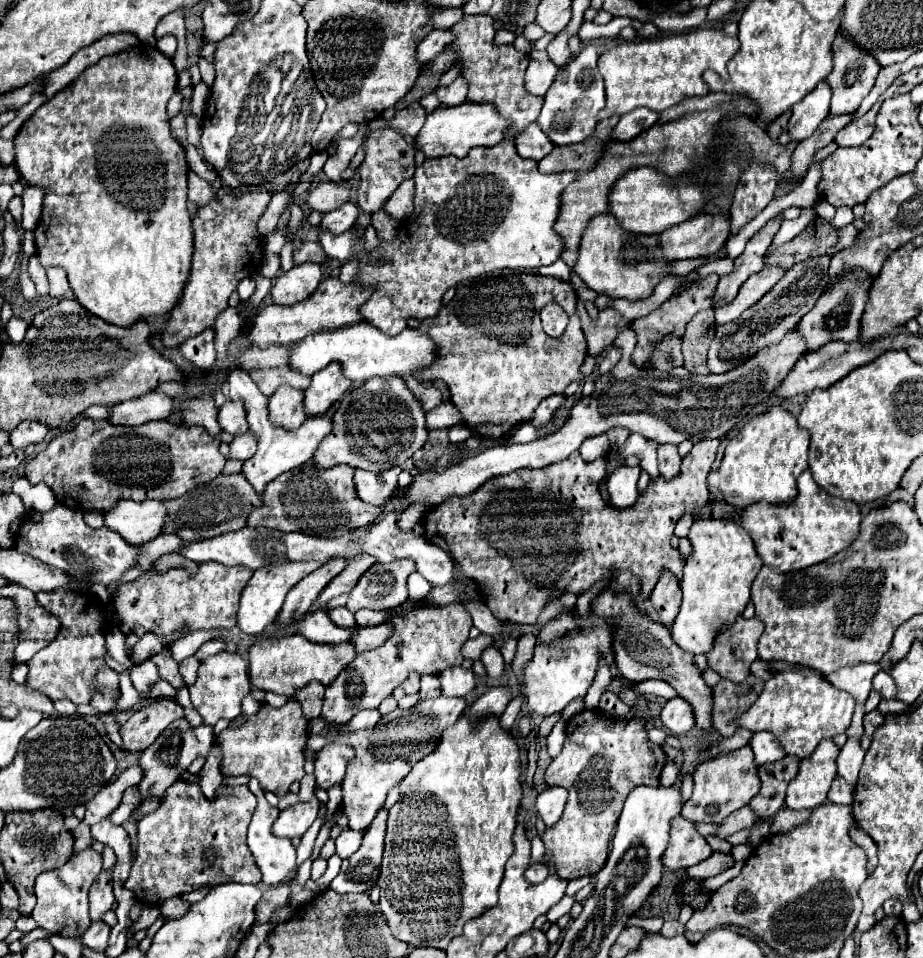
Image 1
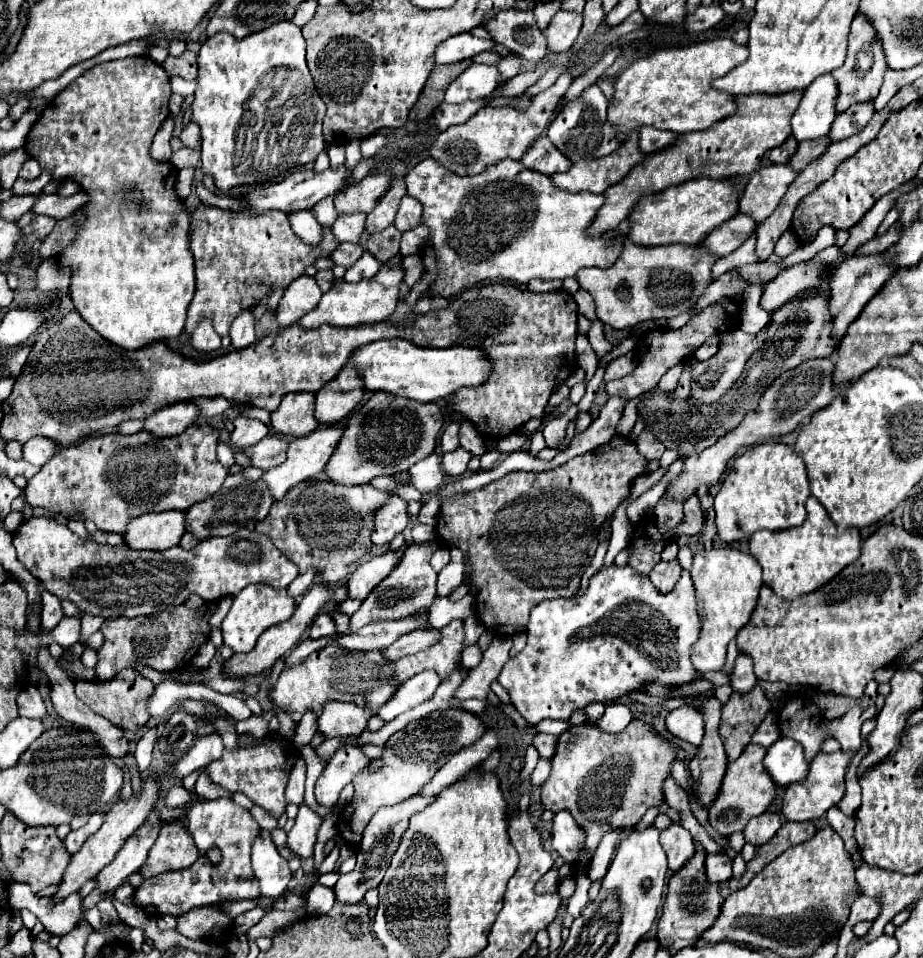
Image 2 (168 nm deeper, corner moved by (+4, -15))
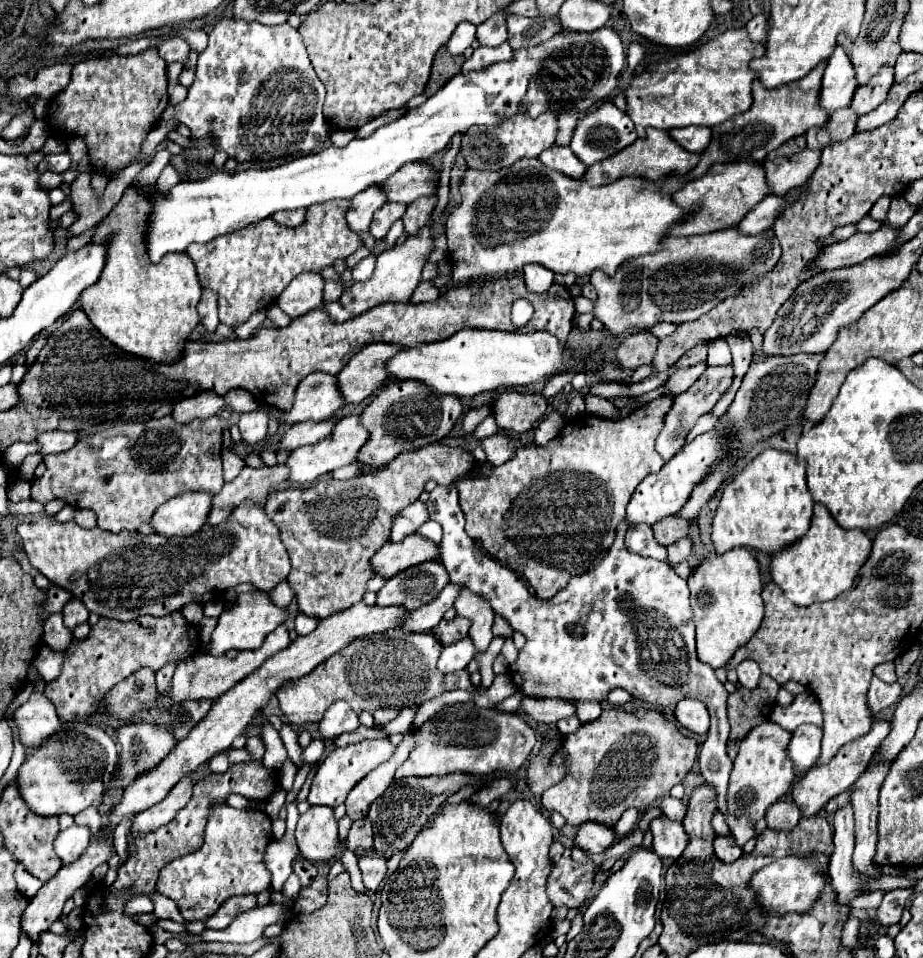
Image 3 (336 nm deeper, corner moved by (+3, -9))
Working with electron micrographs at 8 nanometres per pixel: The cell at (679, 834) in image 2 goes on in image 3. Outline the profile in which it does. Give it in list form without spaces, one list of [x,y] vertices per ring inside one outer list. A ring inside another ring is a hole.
[[[657,817],[651,821],[649,831],[653,833],[653,851],[659,857],[681,857],[687,847],[687,833],[679,821],[669,821],[667,817]]]

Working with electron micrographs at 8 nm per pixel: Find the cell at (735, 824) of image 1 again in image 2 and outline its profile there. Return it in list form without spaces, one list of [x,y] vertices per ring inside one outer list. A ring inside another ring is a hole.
[[[766,811],[766,813],[758,815],[758,817],[752,817],[742,833],[744,833],[748,843],[762,845],[762,843],[766,843],[780,829],[780,825],[782,825],[780,817],[776,813]]]

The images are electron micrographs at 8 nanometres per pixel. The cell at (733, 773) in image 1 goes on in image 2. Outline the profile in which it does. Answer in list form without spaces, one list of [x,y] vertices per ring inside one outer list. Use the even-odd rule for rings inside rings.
[[[746,745],[742,755],[736,761],[728,763],[720,791],[718,791],[716,799],[712,801],[712,805],[706,807],[708,821],[720,835],[730,835],[730,833],[742,831],[752,817],[764,813],[768,809],[768,805],[772,803],[774,793],[776,793],[776,783],[770,779],[766,769],[762,767],[764,753],[766,753],[766,749],[760,745]]]

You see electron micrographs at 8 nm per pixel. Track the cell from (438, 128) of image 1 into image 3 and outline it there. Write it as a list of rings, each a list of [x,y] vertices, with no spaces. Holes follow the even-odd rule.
[[[519,113],[515,117],[507,117],[497,127],[473,127],[473,133],[463,135],[461,153],[465,155],[471,169],[497,171],[513,165],[523,157],[539,157],[541,151],[549,149],[555,143],[555,137],[557,137],[557,117],[553,113],[543,113],[537,119]]]

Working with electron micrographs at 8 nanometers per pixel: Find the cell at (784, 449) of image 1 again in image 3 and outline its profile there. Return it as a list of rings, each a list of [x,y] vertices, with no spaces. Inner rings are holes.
[[[767,449],[747,463],[723,489],[723,497],[713,519],[711,541],[719,555],[735,547],[751,547],[773,557],[809,531],[811,513],[813,499],[807,489],[805,467],[791,453]]]

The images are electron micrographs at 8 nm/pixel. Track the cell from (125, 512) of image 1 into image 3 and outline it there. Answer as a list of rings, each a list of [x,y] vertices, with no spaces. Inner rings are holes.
[[[185,493],[177,495],[175,499],[167,501],[157,509],[151,523],[155,527],[155,533],[167,535],[167,537],[187,537],[197,533],[211,511],[213,493]]]

